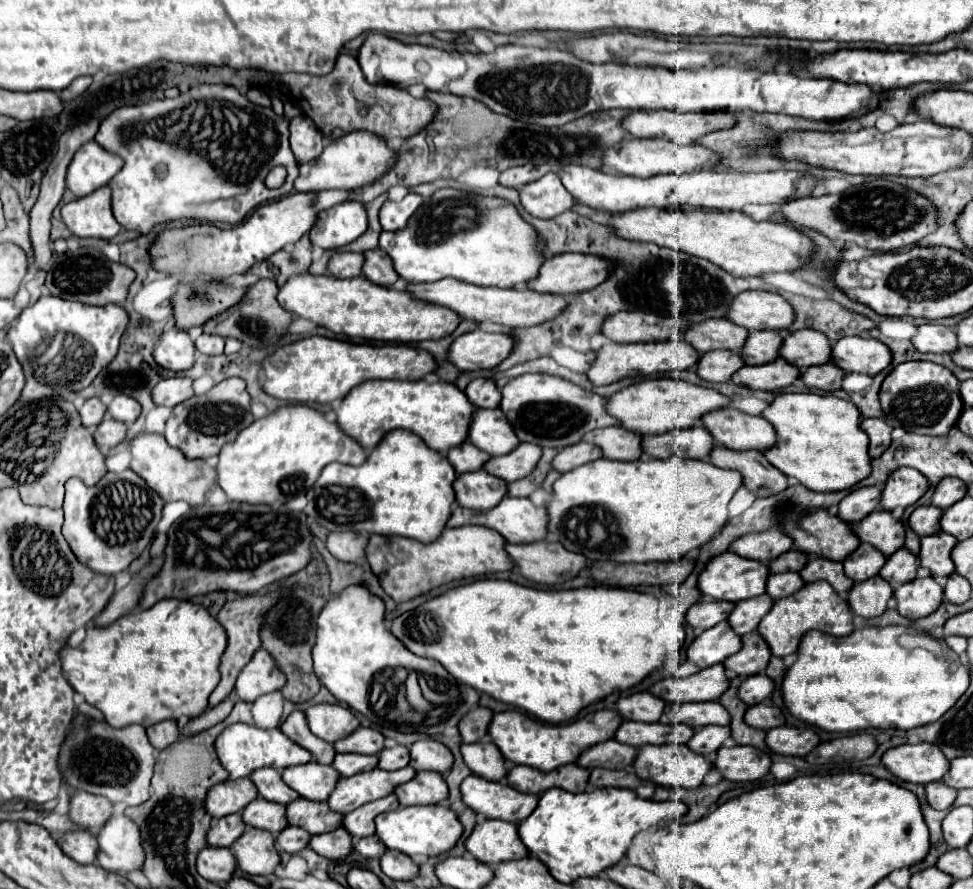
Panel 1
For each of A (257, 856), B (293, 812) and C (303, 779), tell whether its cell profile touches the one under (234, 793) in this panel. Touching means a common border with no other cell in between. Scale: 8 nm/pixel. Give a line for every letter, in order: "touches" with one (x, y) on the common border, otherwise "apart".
A: apart
B: apart
C: apart

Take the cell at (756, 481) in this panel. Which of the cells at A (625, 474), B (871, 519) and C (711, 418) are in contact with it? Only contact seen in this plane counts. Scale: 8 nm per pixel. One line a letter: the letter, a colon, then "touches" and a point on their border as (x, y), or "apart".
A: touches (723, 467)
B: apart
C: touches (736, 449)

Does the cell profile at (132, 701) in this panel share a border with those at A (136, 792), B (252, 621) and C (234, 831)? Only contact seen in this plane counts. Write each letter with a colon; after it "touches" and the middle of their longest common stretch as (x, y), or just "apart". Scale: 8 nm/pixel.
A: touches (126, 726)
B: touches (220, 658)
C: apart

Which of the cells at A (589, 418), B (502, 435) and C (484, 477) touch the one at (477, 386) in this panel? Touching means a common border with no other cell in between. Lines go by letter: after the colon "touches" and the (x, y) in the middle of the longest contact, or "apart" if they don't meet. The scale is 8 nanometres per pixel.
A: touches (499, 396)
B: touches (487, 407)
C: apart

